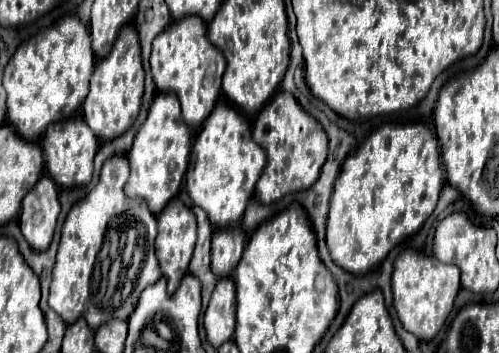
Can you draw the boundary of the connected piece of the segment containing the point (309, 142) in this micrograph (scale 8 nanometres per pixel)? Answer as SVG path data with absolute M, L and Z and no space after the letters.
M278 91L266 103L254 123L252 135L254 141L266 151L268 159L262 177L256 183L256 197L260 203L270 205L272 201L282 199L284 195L308 189L318 181L320 169L328 155L328 137L322 125L300 107L292 93Z

